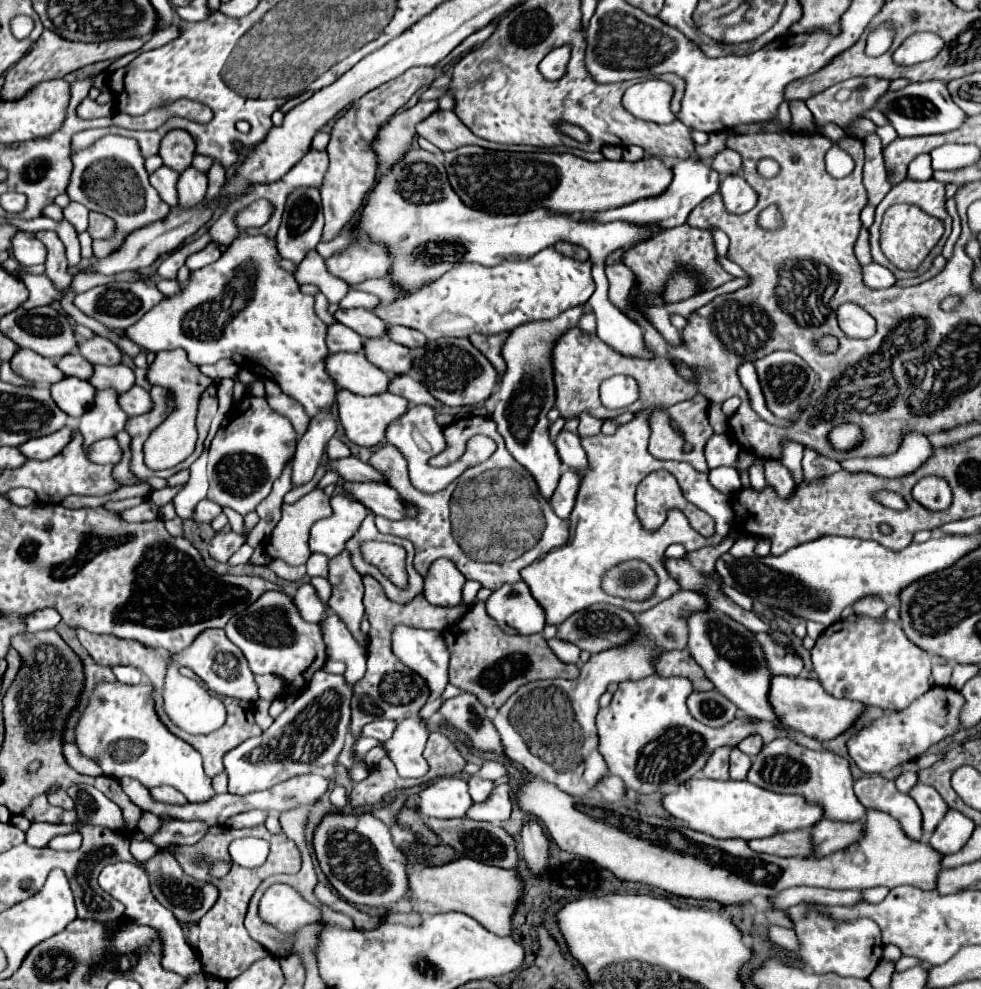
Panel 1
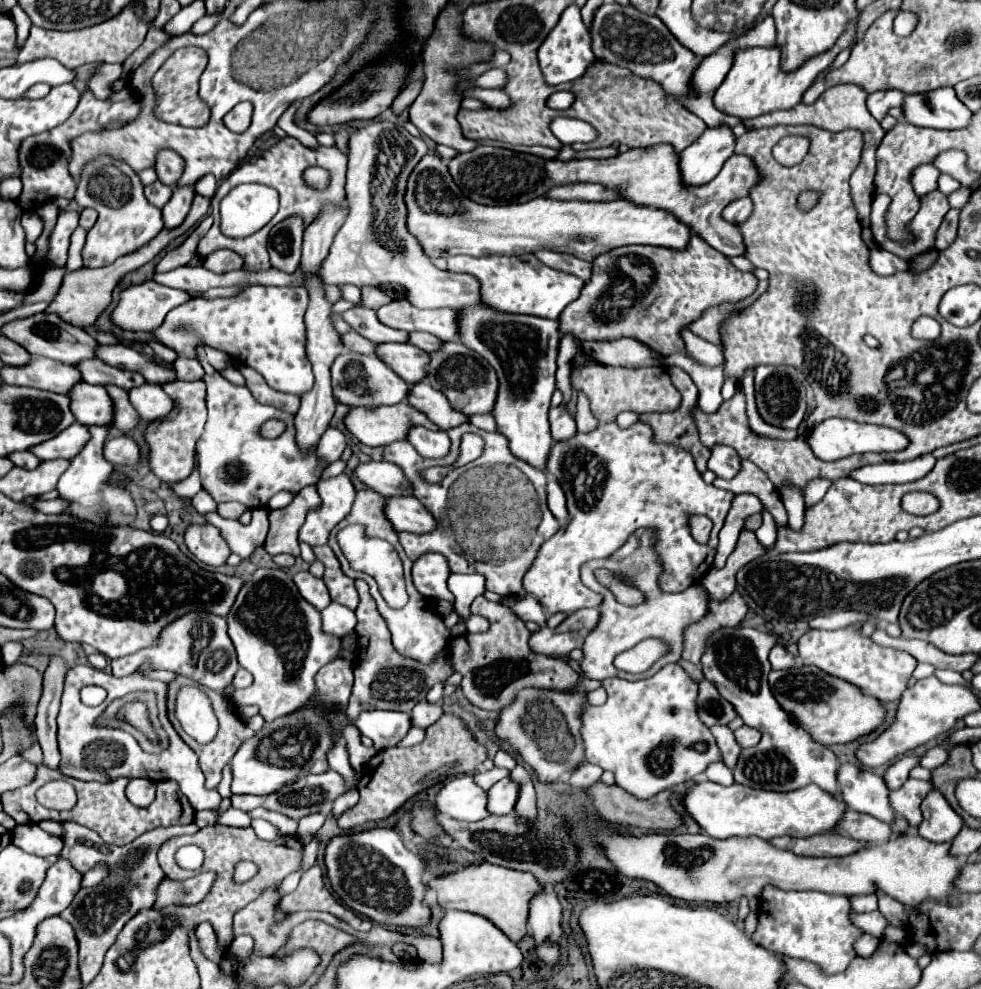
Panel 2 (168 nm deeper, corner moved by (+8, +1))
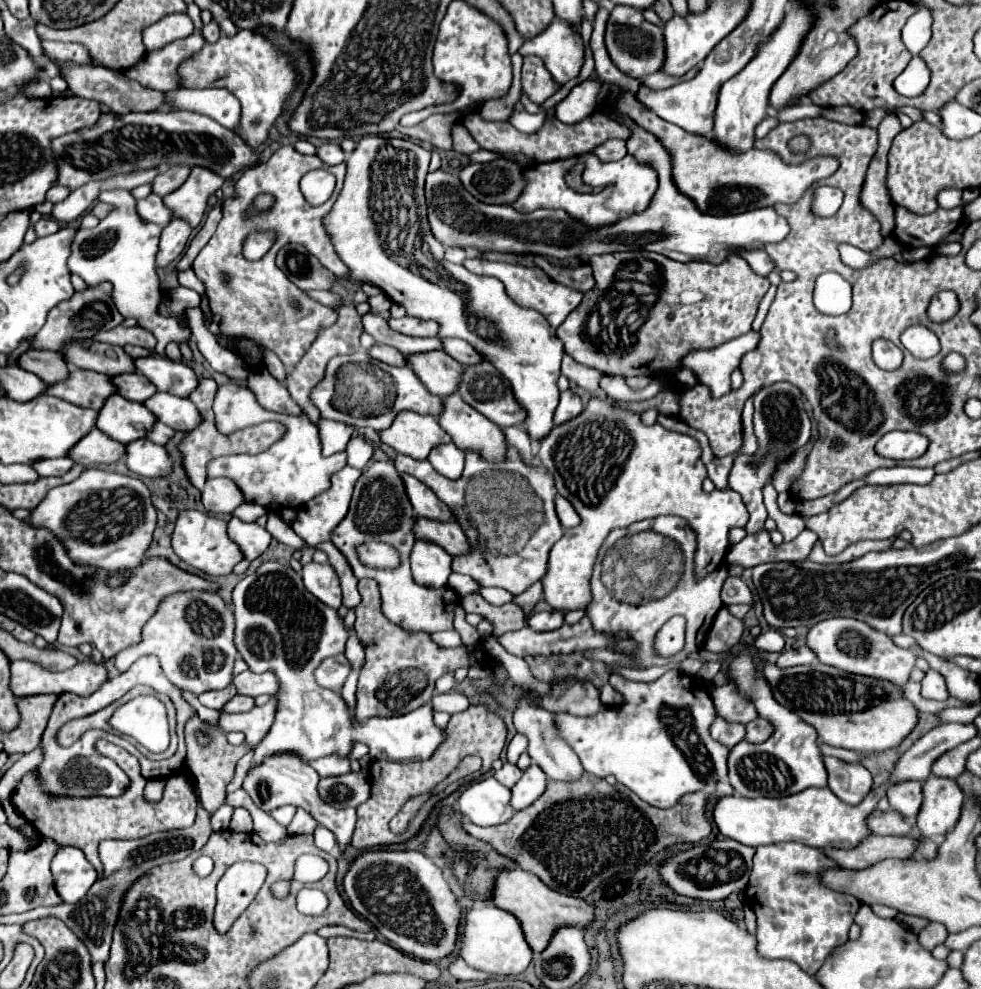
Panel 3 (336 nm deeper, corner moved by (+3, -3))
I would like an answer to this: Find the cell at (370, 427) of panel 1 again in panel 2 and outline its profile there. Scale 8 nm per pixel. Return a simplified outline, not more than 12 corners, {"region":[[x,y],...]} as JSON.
{"region":[[409,403],[351,409],[347,429],[365,445],[439,427]]}

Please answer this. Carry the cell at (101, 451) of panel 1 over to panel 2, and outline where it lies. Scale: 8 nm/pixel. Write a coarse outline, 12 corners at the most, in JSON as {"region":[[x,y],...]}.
{"region":[[121,435],[105,443],[103,455],[113,465],[135,465],[139,445]]}

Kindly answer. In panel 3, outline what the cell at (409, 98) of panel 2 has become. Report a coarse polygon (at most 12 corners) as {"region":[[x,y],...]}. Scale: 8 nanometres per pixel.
{"region":[[450,3],[434,75],[458,85],[450,103],[406,113],[412,127],[508,91],[512,65],[494,21]]}

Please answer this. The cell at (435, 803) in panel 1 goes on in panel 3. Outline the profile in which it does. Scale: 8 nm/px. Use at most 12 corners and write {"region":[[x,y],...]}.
{"region":[[494,777],[470,783],[458,811],[474,825],[512,817],[510,789]]}

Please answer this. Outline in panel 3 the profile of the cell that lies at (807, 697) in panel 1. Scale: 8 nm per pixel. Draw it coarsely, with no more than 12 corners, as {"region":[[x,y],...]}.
{"region":[[764,665],[774,699],[832,747],[896,747],[918,711],[890,681]]}

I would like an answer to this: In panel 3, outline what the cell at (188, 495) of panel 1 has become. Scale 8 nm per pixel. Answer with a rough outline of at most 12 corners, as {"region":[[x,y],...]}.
{"region":[[228,521],[228,537],[252,561],[272,539],[264,527]]}

